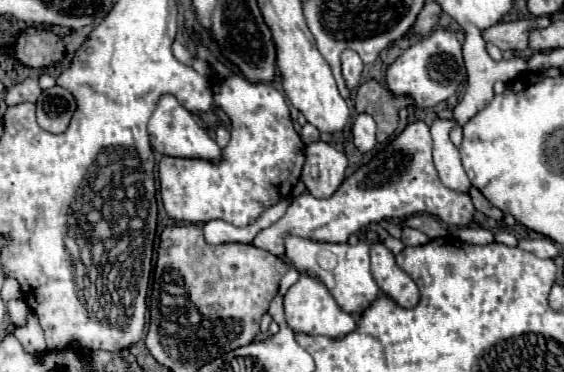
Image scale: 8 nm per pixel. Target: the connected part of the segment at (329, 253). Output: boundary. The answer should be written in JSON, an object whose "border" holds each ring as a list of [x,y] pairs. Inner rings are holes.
{"border":[[[285,236],[285,256],[289,262],[305,276],[325,284],[329,294],[335,298],[337,306],[347,314],[363,314],[379,296],[379,286],[375,284],[369,268],[369,244],[323,244],[297,236]]]}

